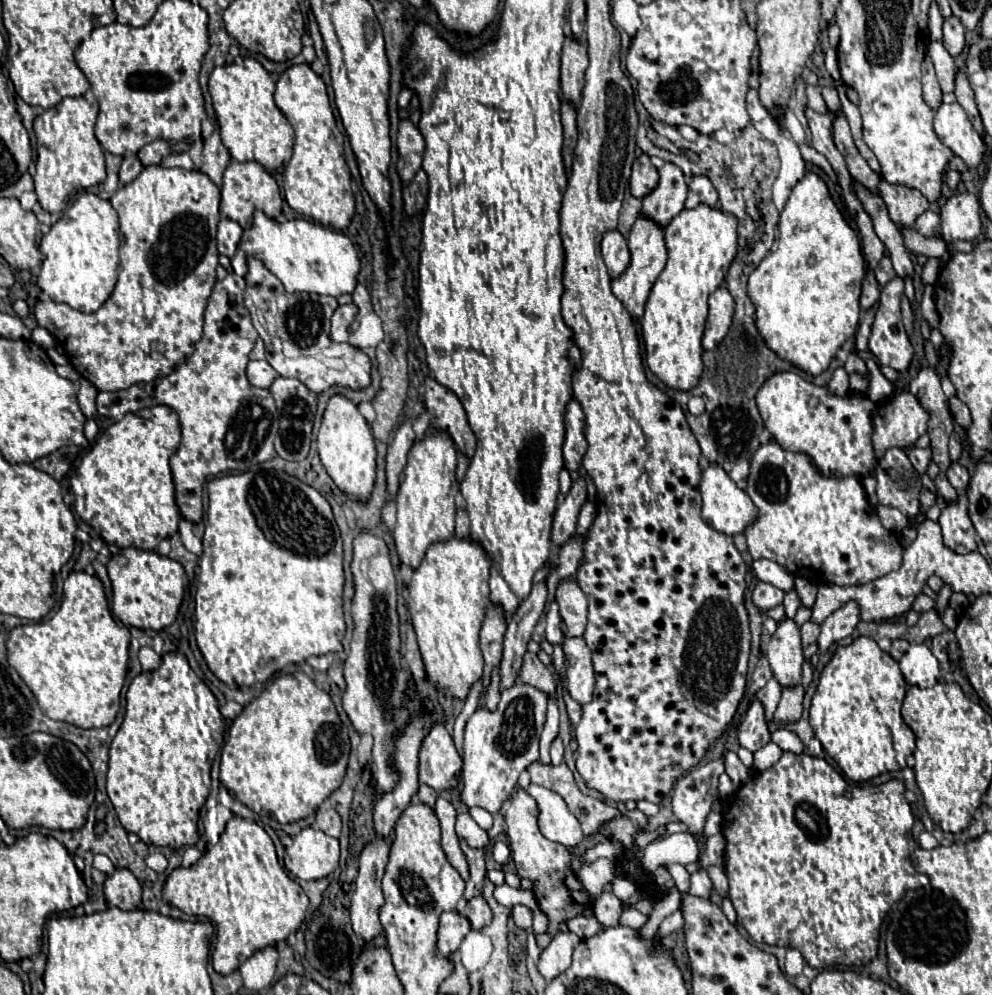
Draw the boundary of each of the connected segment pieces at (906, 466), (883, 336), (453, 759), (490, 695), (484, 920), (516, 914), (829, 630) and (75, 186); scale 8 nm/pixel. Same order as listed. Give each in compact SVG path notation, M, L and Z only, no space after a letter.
M890 448L876 466L876 494L880 504L898 508L904 516L914 518L920 512L920 474L912 468L908 456L900 448Z
M898 276L880 290L880 308L868 342L868 348L874 352L878 362L892 366L898 372L908 370L914 358L914 348L902 326L902 294L904 282Z
M434 724L420 746L420 780L436 792L456 786L462 760L442 724Z
M494 668L494 672L492 672L492 682L490 682L488 692L486 692L486 708L488 708L488 712L494 712L494 710L498 708L498 700L500 700L498 680L500 680L500 676L498 676L498 668Z
M482 896L472 898L466 908L464 908L464 916L470 920L472 930L482 930L492 922L492 910L488 908L486 900Z
M518 904L512 908L511 914L514 922L516 922L520 928L524 930L531 928L533 923L533 913L530 908L522 904Z
M848 602L842 608L838 608L834 614L830 614L822 622L822 632L818 636L818 648L828 650L832 642L838 642L846 636L850 636L860 620L860 608L856 602Z
M84 96L66 98L58 106L44 110L34 120L36 135L36 173L33 176L40 206L50 214L62 214L74 194L98 186L106 180L104 150L94 136L98 104L90 104Z

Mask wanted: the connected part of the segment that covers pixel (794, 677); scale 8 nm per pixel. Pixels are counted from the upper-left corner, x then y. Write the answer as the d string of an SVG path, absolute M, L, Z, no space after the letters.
M784 618L778 622L778 630L766 644L766 656L770 660L770 668L776 680L782 686L800 684L804 656L802 656L800 628L792 618Z

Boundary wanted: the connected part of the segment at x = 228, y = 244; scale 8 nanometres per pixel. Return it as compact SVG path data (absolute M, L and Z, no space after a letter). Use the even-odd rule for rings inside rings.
M220 218L218 224L218 252L226 254L226 256L234 256L238 240L242 236L242 226L230 218Z

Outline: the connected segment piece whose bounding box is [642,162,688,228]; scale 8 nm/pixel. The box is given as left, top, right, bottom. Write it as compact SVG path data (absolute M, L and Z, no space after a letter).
M666 162L658 174L660 180L656 188L642 198L642 212L646 212L646 216L654 216L654 220L664 228L684 208L688 184L682 170L672 162Z

